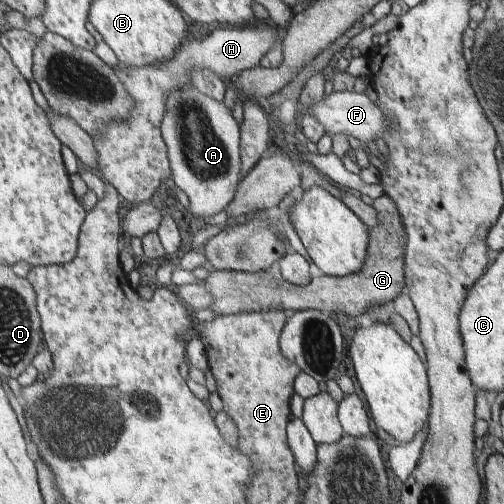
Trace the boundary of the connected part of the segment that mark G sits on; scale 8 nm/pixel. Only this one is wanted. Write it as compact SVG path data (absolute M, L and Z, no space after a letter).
M379 198L379 210L383 210L383 224L369 227L369 248L363 270L349 276L323 275L307 286L293 286L278 273L277 269L262 272L218 270L208 274L205 288L213 294L209 310L216 317L236 314L247 310L301 311L316 309L322 312L343 312L352 317L369 312L373 306L383 306L393 301L404 290L403 248L405 233L395 203L391 198Z

